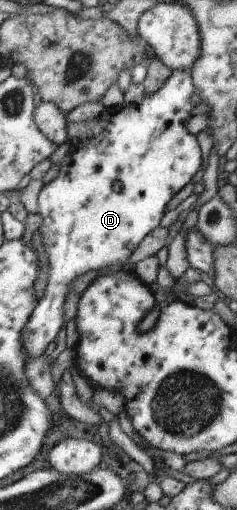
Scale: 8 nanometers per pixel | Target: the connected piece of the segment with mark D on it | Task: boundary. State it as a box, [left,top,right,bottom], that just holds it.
[24,70,202,361]

